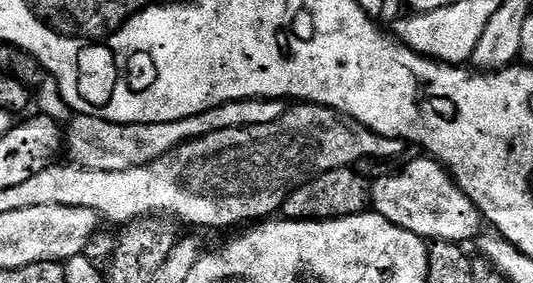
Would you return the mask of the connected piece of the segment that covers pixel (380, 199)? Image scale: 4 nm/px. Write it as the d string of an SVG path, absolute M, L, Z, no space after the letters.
M428 157L413 159L402 171L386 173L376 180L371 187L371 207L387 221L415 233L426 241L468 244L468 239L476 240L483 231L483 216L479 208L467 197L467 193L457 184L452 175L436 160Z

